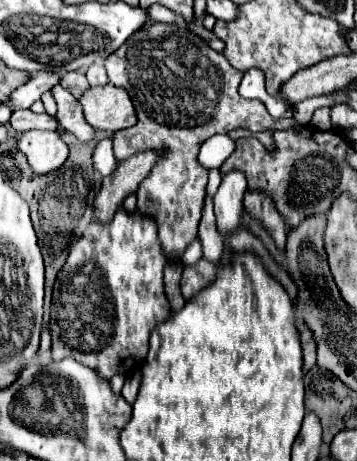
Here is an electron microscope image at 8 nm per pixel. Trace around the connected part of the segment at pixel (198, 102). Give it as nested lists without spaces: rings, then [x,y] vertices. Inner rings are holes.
[[[183,22],[177,24],[147,24],[147,28],[141,28],[119,48],[119,52],[113,52],[105,60],[105,68],[109,74],[109,82],[125,88],[127,94],[133,100],[133,106],[137,110],[137,124],[119,130],[113,136],[113,150],[117,162],[127,160],[133,154],[139,152],[165,152],[163,160],[155,164],[155,170],[149,172],[149,176],[139,184],[137,190],[137,210],[151,216],[157,222],[157,232],[161,240],[163,254],[171,262],[181,262],[183,252],[195,240],[197,236],[197,226],[201,220],[201,210],[203,210],[203,200],[205,200],[205,186],[207,186],[207,168],[197,160],[201,144],[211,138],[213,134],[227,134],[229,130],[235,128],[247,128],[251,132],[277,132],[291,128],[293,132],[299,132],[299,128],[305,128],[305,124],[297,122],[295,118],[273,118],[265,104],[259,100],[245,100],[237,94],[237,86],[243,78],[241,72],[229,66],[223,54],[211,50],[197,34],[189,32]]]

